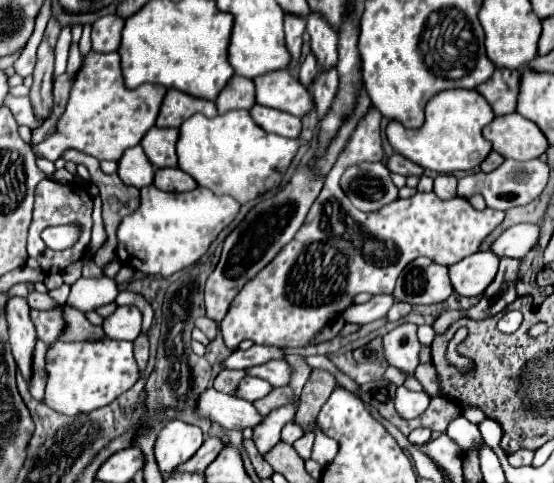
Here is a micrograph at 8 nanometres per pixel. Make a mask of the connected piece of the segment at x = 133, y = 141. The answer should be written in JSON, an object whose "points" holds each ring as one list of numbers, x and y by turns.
{"points":[[90,50,84,56,82,68,76,72,68,104,56,122,56,132,36,144,34,152,52,162,56,162,68,148,98,160,118,160,126,148,136,146,154,126,164,94,166,88,154,84,142,84,136,90,128,90,122,82,118,52,100,54]]}

